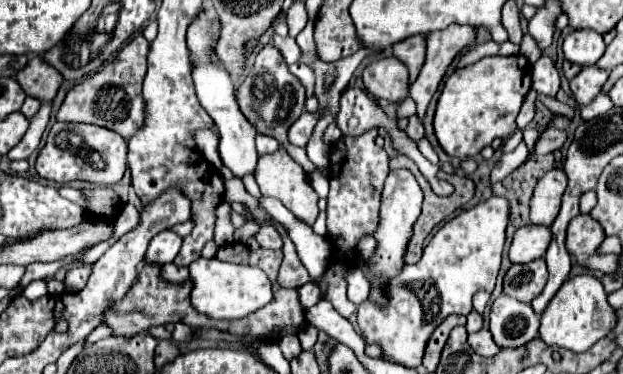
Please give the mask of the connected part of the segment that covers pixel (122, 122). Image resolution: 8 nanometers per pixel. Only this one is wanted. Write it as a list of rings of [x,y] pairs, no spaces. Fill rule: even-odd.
[[[141,35],[129,41],[117,57],[105,65],[95,75],[77,83],[65,97],[57,121],[73,121],[73,123],[93,123],[99,127],[107,127],[125,139],[135,135],[137,129],[143,127],[143,99],[141,99],[141,81],[147,71],[147,55],[149,43]]]

